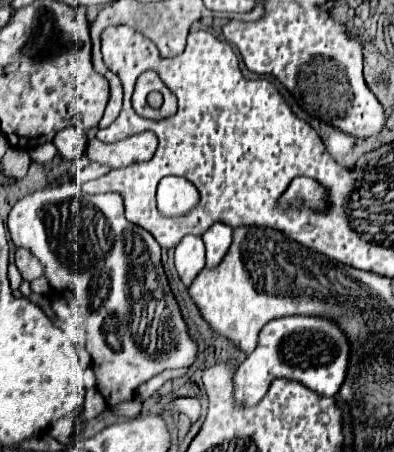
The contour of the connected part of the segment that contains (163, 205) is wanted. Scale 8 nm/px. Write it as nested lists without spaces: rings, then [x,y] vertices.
[[[167,176],[158,184],[158,210],[167,217],[179,216],[195,208],[199,200],[197,188],[181,178],[181,176]]]

